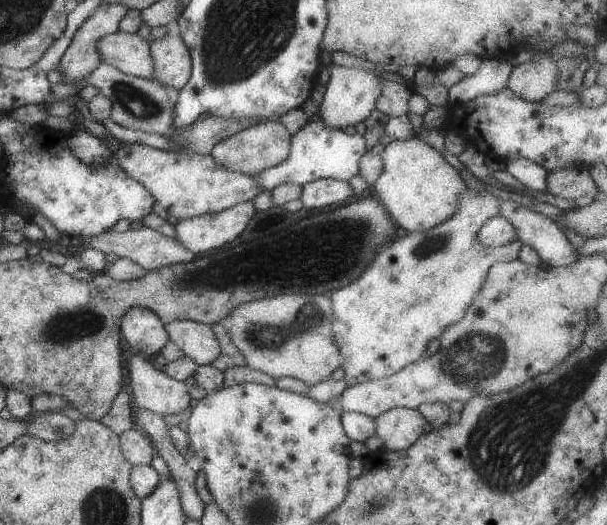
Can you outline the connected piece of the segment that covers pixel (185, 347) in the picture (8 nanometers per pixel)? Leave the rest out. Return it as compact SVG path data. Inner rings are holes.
M176 319L163 325L163 329L183 356L197 366L210 364L219 353L219 344L210 326L193 320Z

